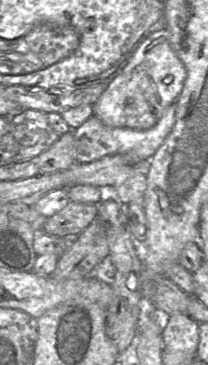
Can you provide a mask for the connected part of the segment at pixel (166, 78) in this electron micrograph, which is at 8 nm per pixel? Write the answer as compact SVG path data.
M156 30L142 40L120 73L106 86L93 105L93 115L111 127L150 129L165 109L176 102L186 77L187 70L171 45L168 30Z

